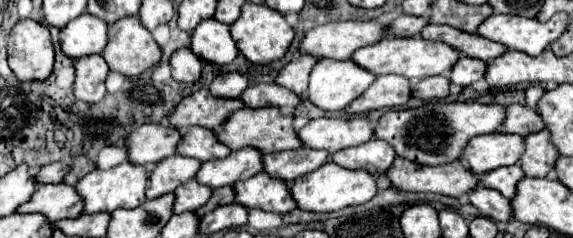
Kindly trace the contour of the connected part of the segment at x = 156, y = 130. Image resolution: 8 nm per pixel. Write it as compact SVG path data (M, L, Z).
M142 124L140 128L132 130L126 140L128 162L132 164L156 164L162 158L168 158L176 152L180 142L180 132L168 126L156 124Z

